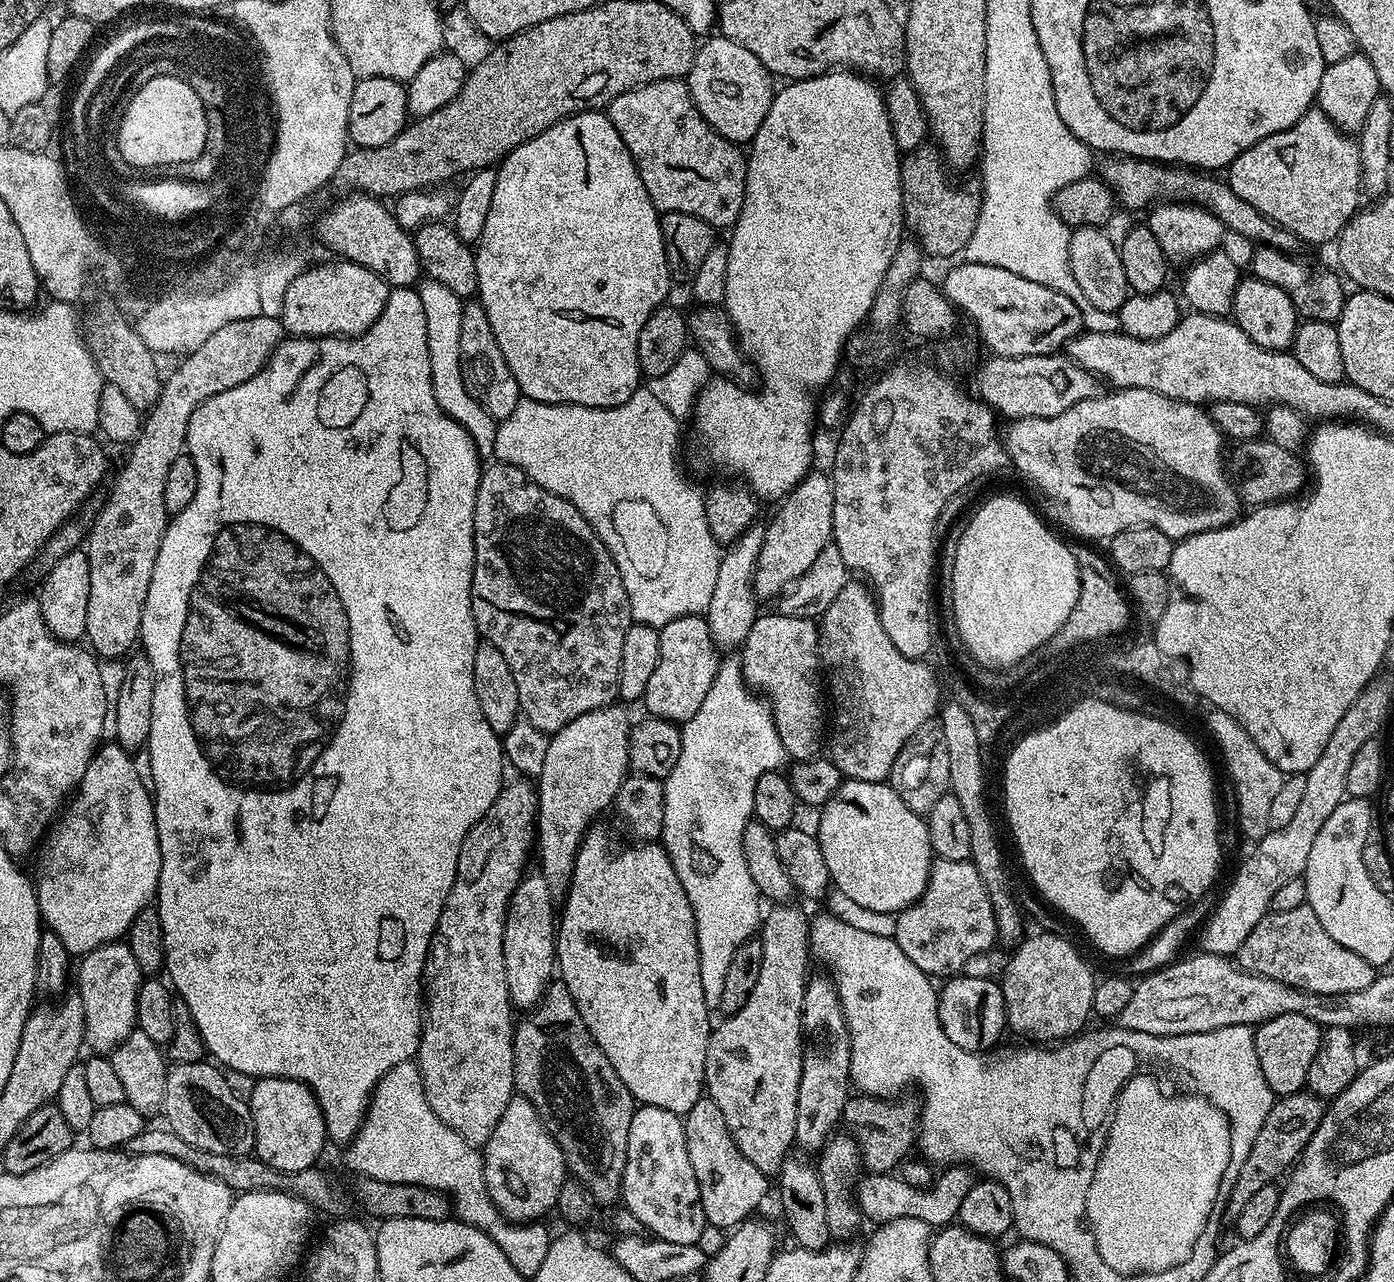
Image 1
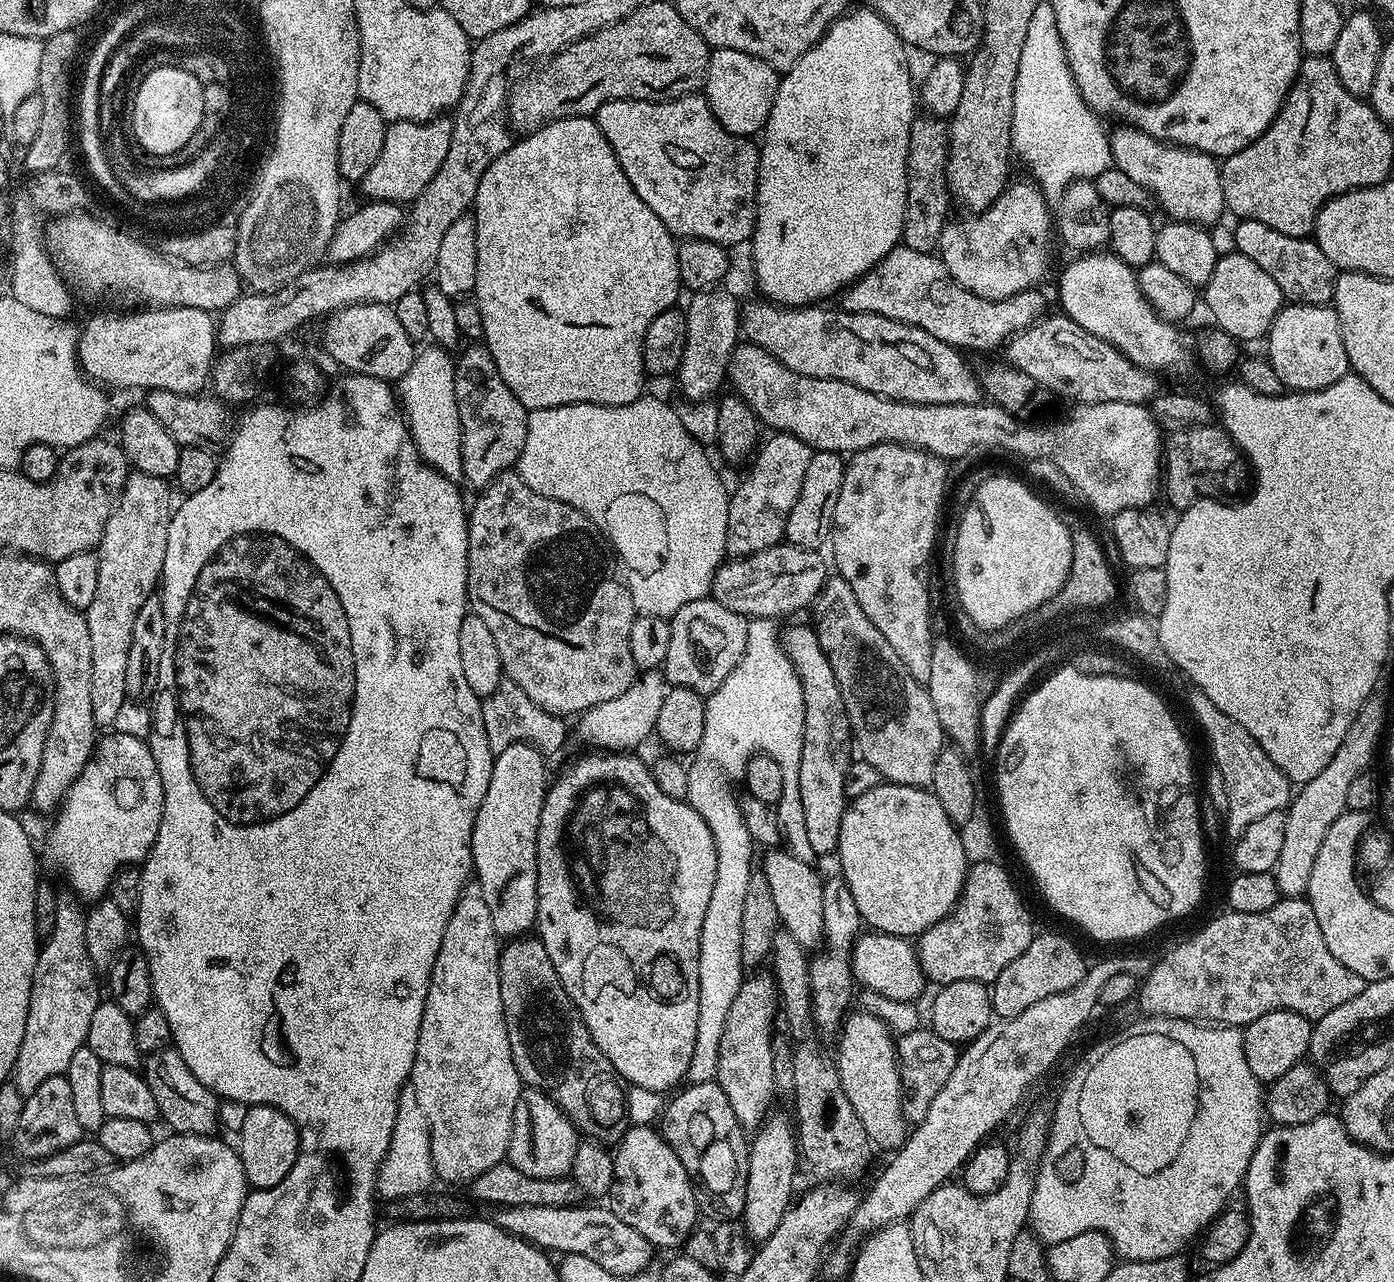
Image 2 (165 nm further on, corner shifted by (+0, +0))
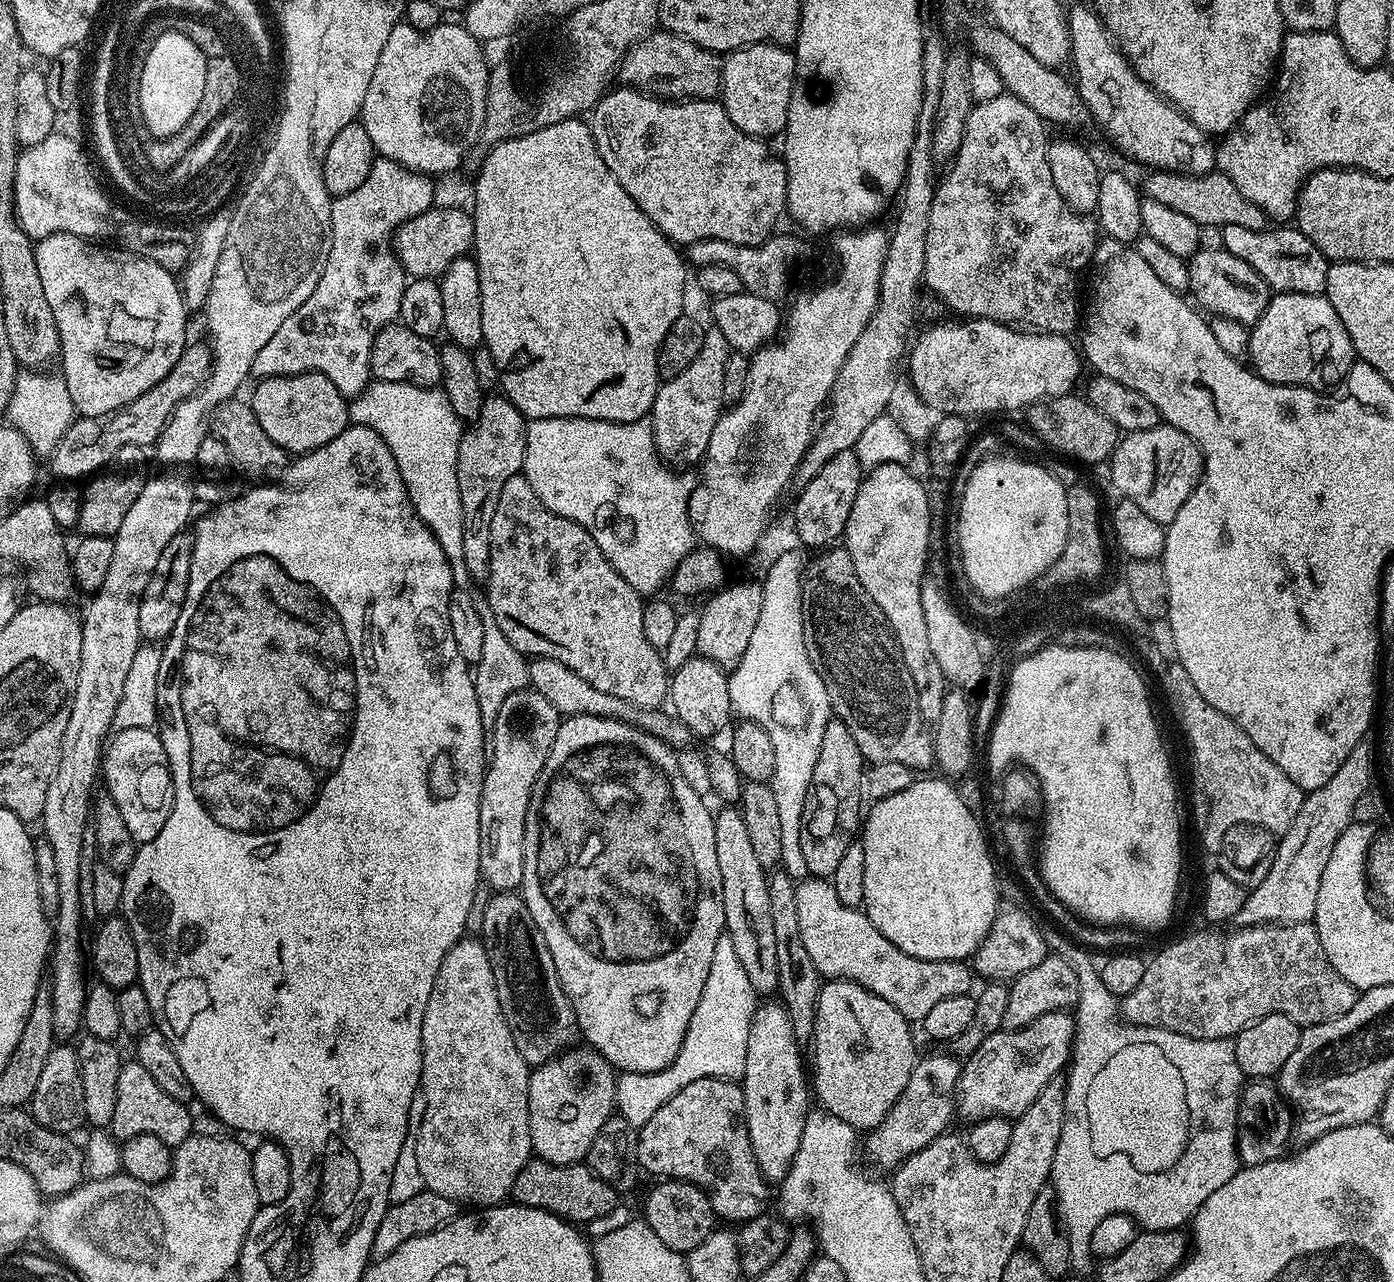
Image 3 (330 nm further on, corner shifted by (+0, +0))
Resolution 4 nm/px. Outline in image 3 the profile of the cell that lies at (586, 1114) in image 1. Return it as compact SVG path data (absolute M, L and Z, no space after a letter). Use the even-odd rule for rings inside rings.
M519 891L496 892L482 908L484 917L479 935L484 941L490 970L494 970L494 986L498 990L498 1002L506 1022L510 1026L510 1034L514 1038L514 1046L518 1046L518 1054L528 1065L545 1064L577 1043L580 1027L572 1009L566 990L562 990L562 982L558 982L558 970L554 970L554 958L550 958L550 950L546 950L546 938L542 938L542 930L530 918L530 910L526 906L523 895Z

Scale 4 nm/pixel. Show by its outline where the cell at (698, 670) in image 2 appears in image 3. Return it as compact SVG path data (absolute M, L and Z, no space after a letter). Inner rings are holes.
M744 580L733 588L724 586L715 594L707 597L708 605L702 608L698 622L697 653L714 661L719 668L731 670L746 654L746 646L750 646L750 637L754 634L754 626L758 626L758 614L762 614L763 583Z

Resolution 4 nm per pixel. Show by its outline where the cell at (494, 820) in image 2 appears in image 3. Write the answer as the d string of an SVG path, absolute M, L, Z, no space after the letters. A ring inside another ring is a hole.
M529 686L510 694L510 698L502 702L502 710L498 710L498 718L490 729L490 759L486 764L480 795L480 875L483 883L489 884L496 892L520 888L526 846L526 810L530 806L534 782L550 754L550 746L554 746L561 719L560 712L550 706L548 699L542 698L542 694Z

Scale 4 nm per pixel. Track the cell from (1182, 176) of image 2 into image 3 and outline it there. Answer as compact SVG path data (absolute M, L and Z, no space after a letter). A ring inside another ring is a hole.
M1076 4L1072 9L1069 7L1066 21L1072 47L1070 64L1071 67L1076 67L1074 83L1080 91L1082 102L1086 102L1090 110L1095 127L1100 127L1130 159L1137 160L1140 164L1149 164L1149 169L1189 174L1213 171L1216 168L1216 144L1213 137L1202 131L1190 117L1179 112L1169 100L1155 92L1142 78L1138 78L1128 59L1120 52L1120 45L1113 40L1111 32L1101 22L1095 8L1084 4Z

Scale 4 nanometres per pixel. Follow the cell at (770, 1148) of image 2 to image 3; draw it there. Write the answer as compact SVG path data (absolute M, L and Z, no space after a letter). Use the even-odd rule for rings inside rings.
M779 999L765 1000L768 1000L765 1004L764 1001L757 1003L756 1012L752 1015L750 1022L750 1038L746 1038L746 1066L742 1077L744 1117L750 1134L750 1146L754 1150L754 1158L758 1162L758 1170L762 1170L765 1180L779 1182L786 1178L786 1174L794 1162L798 1142L802 1142L802 1130L809 1119L810 1080L806 1075L805 1057L804 1060L800 1057L802 1045L796 1040L794 1026L790 1024L790 1014Z

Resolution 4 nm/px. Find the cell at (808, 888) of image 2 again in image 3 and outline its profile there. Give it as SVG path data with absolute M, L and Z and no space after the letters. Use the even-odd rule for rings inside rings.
M805 878L796 885L796 897L798 898L798 926L802 929L802 943L810 954L810 962L820 972L821 977L828 980L849 980L874 994L878 998L886 998L894 1010L904 1015L909 1022L923 1021L926 1014L930 1014L931 1008L942 1002L942 998L954 998L955 996L967 996L973 991L972 978L974 972L965 961L962 960L923 960L914 958L898 946L891 944L874 922L860 908L846 906L834 894L834 886L828 878Z

